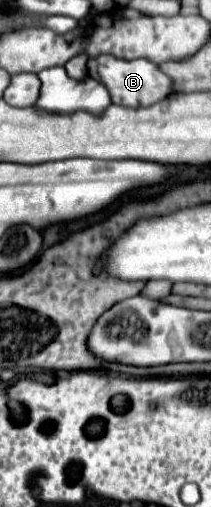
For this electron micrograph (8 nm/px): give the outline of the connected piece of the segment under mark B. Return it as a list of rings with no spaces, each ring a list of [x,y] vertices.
[[[102,54],[102,56],[92,58],[92,60],[96,60],[100,82],[108,88],[112,102],[118,106],[130,106],[130,108],[150,106],[150,104],[156,104],[156,102],[174,94],[172,78],[168,74],[164,74],[158,68],[158,64],[152,64],[150,60],[144,60],[144,58],[120,60],[120,58],[108,56],[108,54]]]

